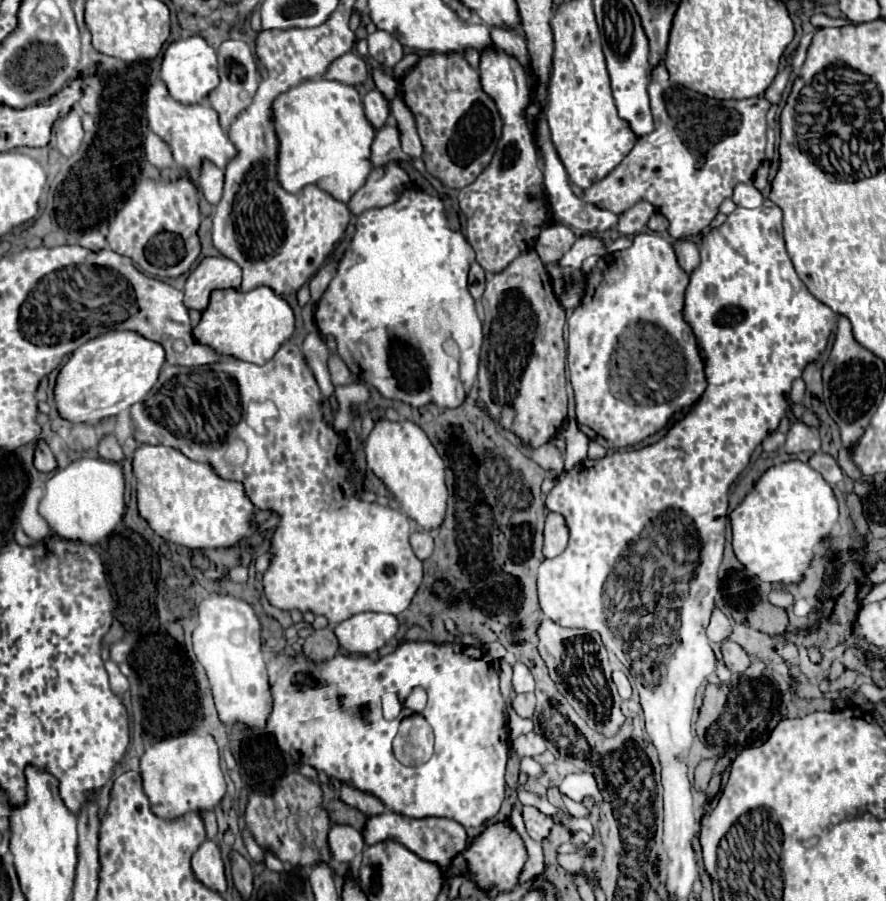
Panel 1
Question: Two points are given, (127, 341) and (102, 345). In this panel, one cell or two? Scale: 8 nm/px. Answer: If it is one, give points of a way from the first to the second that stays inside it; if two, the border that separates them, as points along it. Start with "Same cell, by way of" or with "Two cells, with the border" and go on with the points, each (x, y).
Same cell, by way of (115, 343)

